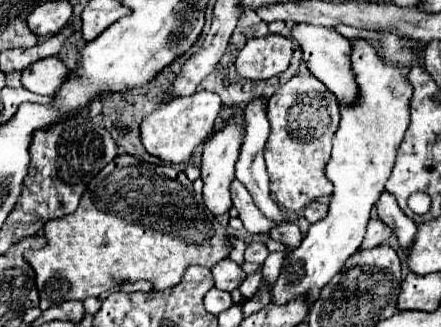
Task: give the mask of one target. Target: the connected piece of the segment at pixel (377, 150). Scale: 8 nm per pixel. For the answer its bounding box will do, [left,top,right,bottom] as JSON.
[273,38,413,304]

